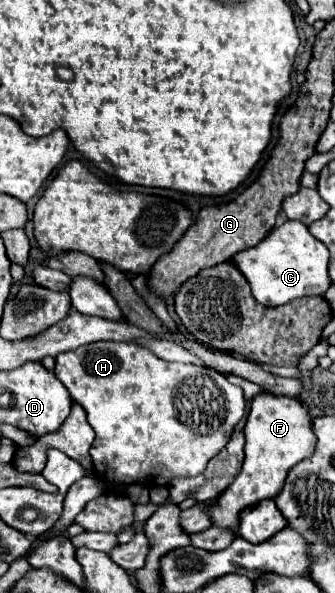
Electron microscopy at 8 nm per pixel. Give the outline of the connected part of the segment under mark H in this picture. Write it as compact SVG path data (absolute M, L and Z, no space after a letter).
M91 342L77 350L61 352L57 356L55 376L87 412L87 420L97 434L91 448L93 468L97 478L111 484L143 484L155 488L169 486L177 476L199 476L205 472L207 462L229 442L235 424L245 414L245 396L241 388L229 384L221 372L161 360L139 344Z

